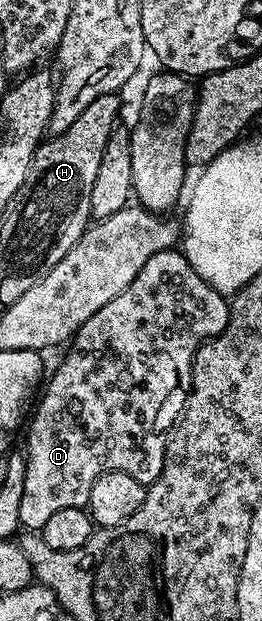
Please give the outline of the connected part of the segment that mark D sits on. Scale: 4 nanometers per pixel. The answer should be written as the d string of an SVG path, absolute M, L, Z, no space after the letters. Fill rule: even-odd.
M170 250L167 252L156 252L151 258L147 258L147 266L139 270L135 282L123 290L103 310L95 310L87 322L78 330L77 335L71 341L73 349L69 352L69 357L58 366L53 372L53 377L44 385L45 397L41 401L38 399L37 413L33 416L33 421L29 424L29 437L25 440L23 455L25 458L25 481L23 482L23 502L19 502L19 518L21 519L21 528L25 530L40 530L43 522L51 518L51 514L56 514L58 510L64 508L85 508L89 502L91 486L97 481L102 472L108 472L110 469L114 472L126 472L131 474L131 478L138 480L140 484L146 486L154 484L163 470L165 461L165 446L167 437L171 429L176 425L179 417L184 413L185 405L189 402L189 394L193 386L193 356L197 349L205 341L215 338L227 326L229 321L230 301L216 292L211 285L187 262L184 252L180 250Z

